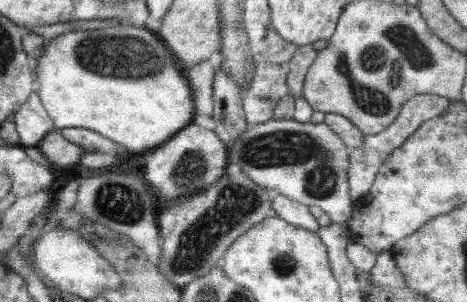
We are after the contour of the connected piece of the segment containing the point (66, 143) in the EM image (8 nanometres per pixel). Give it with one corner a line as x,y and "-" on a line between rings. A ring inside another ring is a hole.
57,130
45,134
36,148
54,166
54,169
79,164
84,151
80,145
75,145
72,141
65,139

